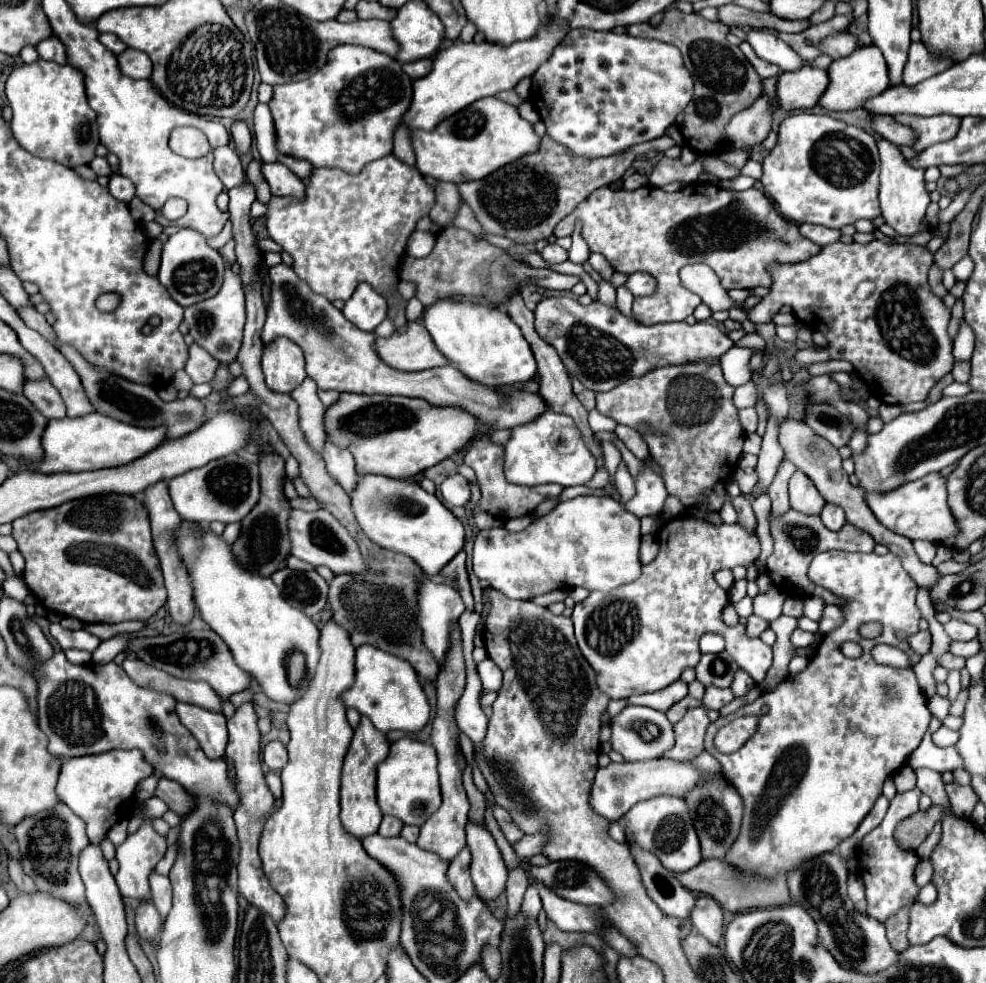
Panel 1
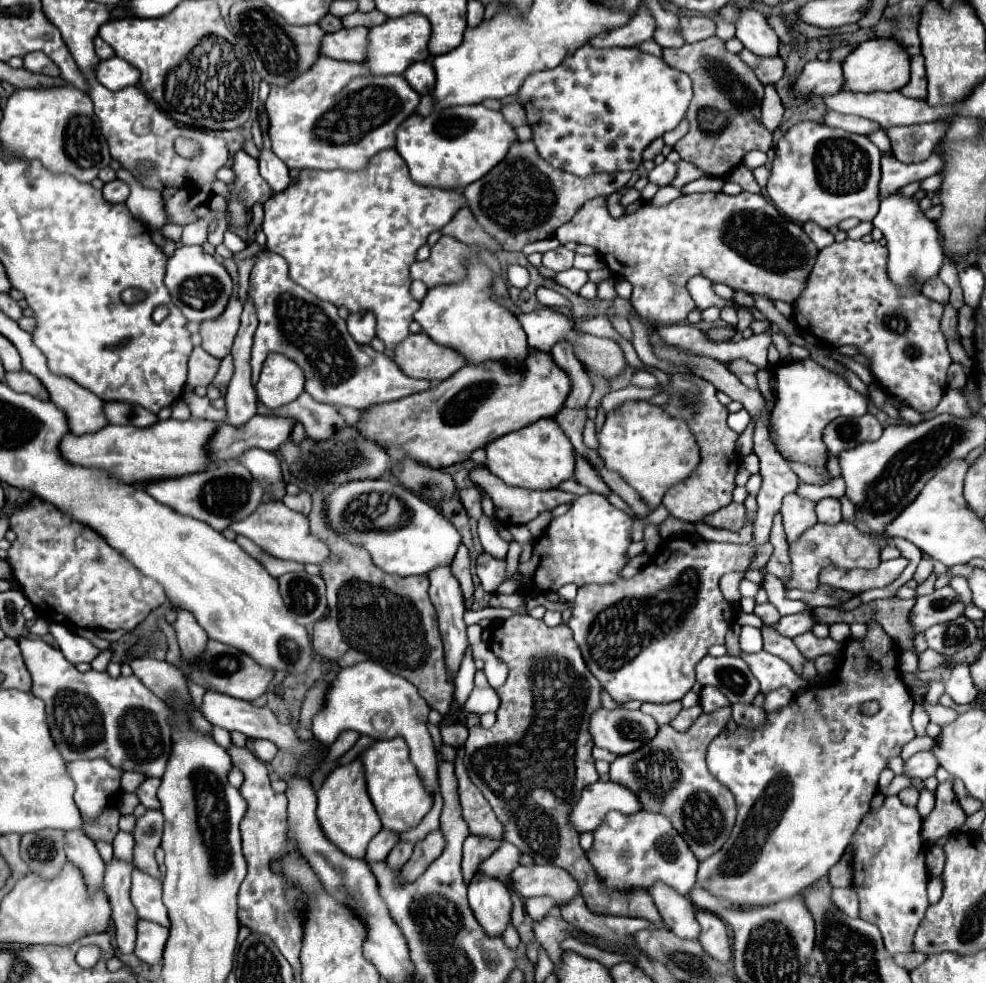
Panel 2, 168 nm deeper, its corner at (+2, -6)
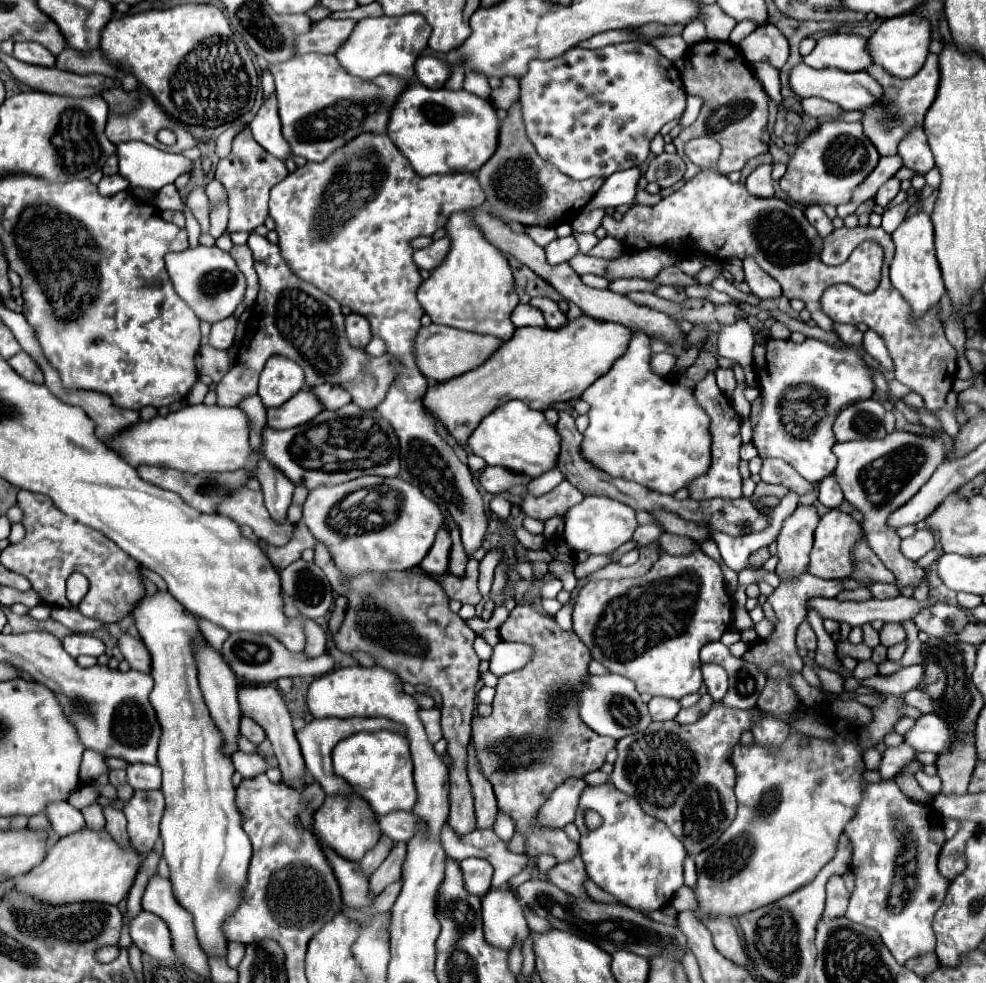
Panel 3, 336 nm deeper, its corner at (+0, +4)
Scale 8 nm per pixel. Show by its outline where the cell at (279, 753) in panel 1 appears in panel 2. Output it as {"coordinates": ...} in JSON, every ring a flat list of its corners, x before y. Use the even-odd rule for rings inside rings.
{"coordinates":[[257,739,255,741,255,747,253,747,253,751,255,751,255,755,263,761,263,763,269,763,269,761,273,761,275,759,275,755,277,755,277,745,275,743,271,743,271,741,265,741,265,739]]}

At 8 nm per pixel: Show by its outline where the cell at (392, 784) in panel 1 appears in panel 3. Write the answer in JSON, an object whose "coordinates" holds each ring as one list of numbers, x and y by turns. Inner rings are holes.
{"coordinates":[[383,729,377,733,355,733,345,737,333,749,333,767,335,773,343,777,377,815,387,815,391,811,413,811,417,803,409,745,399,733]]}

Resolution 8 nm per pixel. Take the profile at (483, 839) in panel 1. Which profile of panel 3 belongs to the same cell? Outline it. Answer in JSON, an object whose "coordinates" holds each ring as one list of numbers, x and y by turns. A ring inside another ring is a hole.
{"coordinates":[[491,887,483,897,485,941,497,949,511,951,529,937,529,927,517,895,507,887]]}

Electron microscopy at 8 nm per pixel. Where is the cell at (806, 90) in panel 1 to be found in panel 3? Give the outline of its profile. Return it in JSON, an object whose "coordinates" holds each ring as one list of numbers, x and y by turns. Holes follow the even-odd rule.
{"coordinates":[[833,33,817,41,815,49,803,57,813,69,837,67,843,71,863,71,873,61,867,53,867,37,857,33]]}

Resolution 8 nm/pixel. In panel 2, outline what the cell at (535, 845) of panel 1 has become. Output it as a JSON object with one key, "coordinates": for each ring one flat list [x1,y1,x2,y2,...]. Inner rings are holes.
{"coordinates":[[503,841,501,847,489,859,485,859,485,863,481,863,481,867,477,871,485,871,485,875,493,875,493,877,505,881,513,873,513,867,519,867,521,855,523,853,517,851,517,847]]}

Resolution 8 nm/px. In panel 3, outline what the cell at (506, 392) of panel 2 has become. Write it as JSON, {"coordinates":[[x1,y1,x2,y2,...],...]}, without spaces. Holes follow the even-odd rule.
{"coordinates":[[589,315,569,319,563,329,521,327,481,367,447,383,431,385,423,397,423,405,465,445,481,419,511,399,521,399,531,409,545,411,551,403,581,397,581,393,627,351,627,341,631,341,629,327,597,321]]}

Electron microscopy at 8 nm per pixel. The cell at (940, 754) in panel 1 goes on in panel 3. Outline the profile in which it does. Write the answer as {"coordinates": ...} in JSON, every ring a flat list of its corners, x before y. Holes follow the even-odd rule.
{"coordinates":[[903,743,903,745,899,745,899,747,887,747,885,751,883,751,883,755,881,755,881,765,879,765,879,775,883,777,883,779,891,779,891,777,895,777,901,769,903,769,903,765,907,765,909,761,913,761,915,759,915,749,911,749,907,743]]}

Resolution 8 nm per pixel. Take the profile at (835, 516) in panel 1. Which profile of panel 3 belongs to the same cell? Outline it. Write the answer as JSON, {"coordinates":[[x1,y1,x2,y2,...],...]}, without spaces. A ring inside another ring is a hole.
{"coordinates":[[827,475,825,479,819,481,819,501,825,507,839,507,843,501,843,493,839,489,839,483,835,481,833,475]]}

